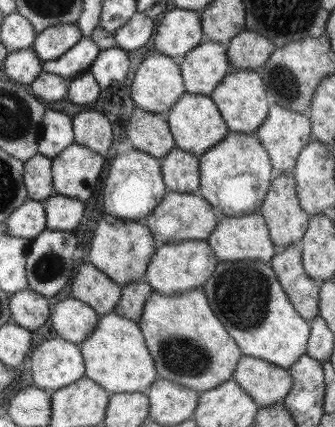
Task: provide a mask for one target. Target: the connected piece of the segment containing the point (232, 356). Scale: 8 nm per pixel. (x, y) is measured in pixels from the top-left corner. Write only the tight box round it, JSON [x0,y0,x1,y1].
[139,287,244,393]

